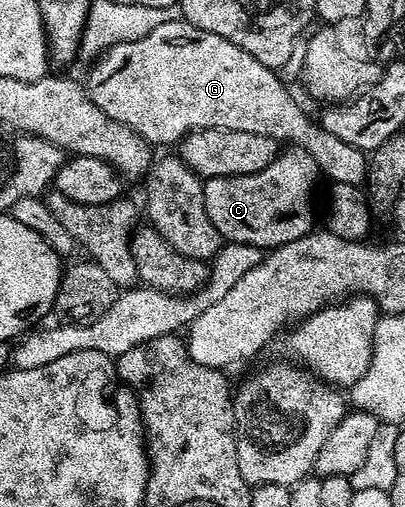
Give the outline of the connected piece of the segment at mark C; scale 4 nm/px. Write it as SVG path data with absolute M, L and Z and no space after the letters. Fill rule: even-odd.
M281 150L261 171L248 175L214 175L203 180L208 220L228 243L271 249L298 241L313 230L312 190L321 174L310 153Z

